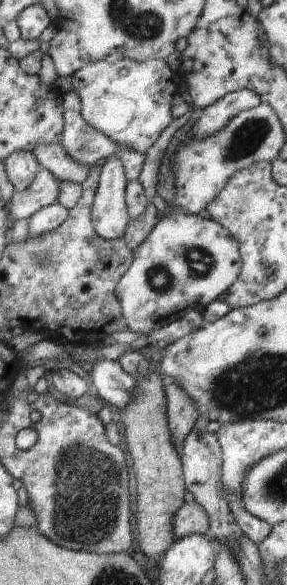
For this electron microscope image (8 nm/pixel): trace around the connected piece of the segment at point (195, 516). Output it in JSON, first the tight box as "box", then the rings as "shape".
{"box":[173,501,210,540],"shape":[[[196,501],[185,503],[173,519],[173,533],[181,540],[191,535],[205,535],[210,529],[210,521],[205,509]]]}

